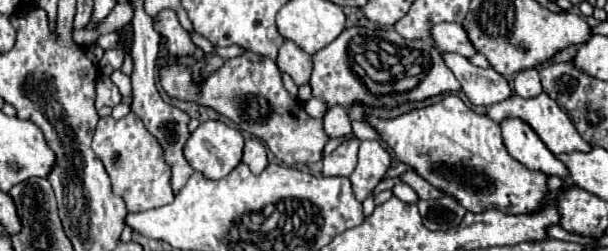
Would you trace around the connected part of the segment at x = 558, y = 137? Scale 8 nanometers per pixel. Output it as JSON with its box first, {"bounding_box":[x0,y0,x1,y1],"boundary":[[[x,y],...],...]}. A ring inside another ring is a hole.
{"bounding_box":[487,93,591,155],"boundary":[[[541,93],[541,95],[531,97],[531,99],[523,99],[523,97],[513,95],[511,99],[507,99],[503,103],[491,105],[487,115],[493,121],[501,121],[505,117],[519,117],[519,119],[523,119],[525,123],[529,123],[533,127],[533,131],[541,137],[541,141],[547,145],[547,149],[551,153],[555,153],[555,155],[559,155],[559,153],[573,153],[573,151],[589,151],[591,149],[591,145],[587,141],[583,141],[583,137],[577,133],[577,129],[569,121],[569,117],[561,111],[561,107],[547,93]]]}

